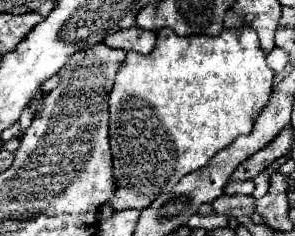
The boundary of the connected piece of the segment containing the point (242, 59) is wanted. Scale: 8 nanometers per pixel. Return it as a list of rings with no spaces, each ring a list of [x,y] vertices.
[[[243,26],[239,30],[223,30],[219,36],[209,38],[209,36],[189,36],[189,38],[181,38],[177,34],[173,34],[169,28],[163,28],[157,32],[157,46],[149,56],[141,56],[137,52],[129,52],[125,64],[119,68],[117,78],[115,78],[115,86],[111,90],[109,96],[109,140],[111,140],[111,154],[113,154],[113,176],[115,176],[115,196],[111,196],[111,200],[107,200],[107,206],[113,208],[113,212],[121,212],[121,210],[143,210],[147,208],[159,194],[169,194],[171,188],[185,176],[191,174],[195,170],[201,170],[219,150],[227,148],[237,136],[251,132],[253,122],[257,120],[259,112],[267,106],[267,100],[271,96],[271,84],[273,84],[273,70],[267,66],[265,62],[265,54],[259,48],[259,38],[255,36],[255,30]]]

